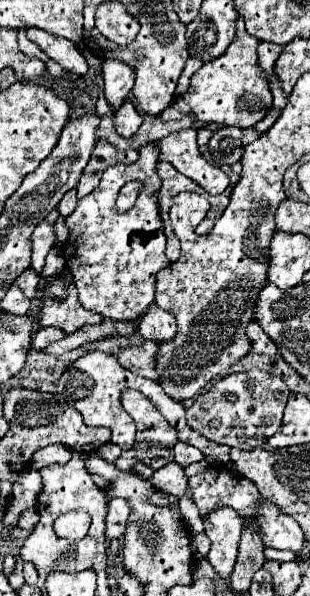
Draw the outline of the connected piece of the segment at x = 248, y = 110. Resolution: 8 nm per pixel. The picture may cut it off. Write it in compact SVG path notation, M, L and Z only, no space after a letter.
M237 18L237 38L227 48L227 52L215 58L209 64L203 64L191 78L189 90L175 98L171 106L160 115L164 122L180 120L185 116L193 116L199 124L221 124L221 126L237 126L251 128L263 116L267 116L273 96L269 90L269 82L257 60L257 44L259 40L245 32L243 18Z

